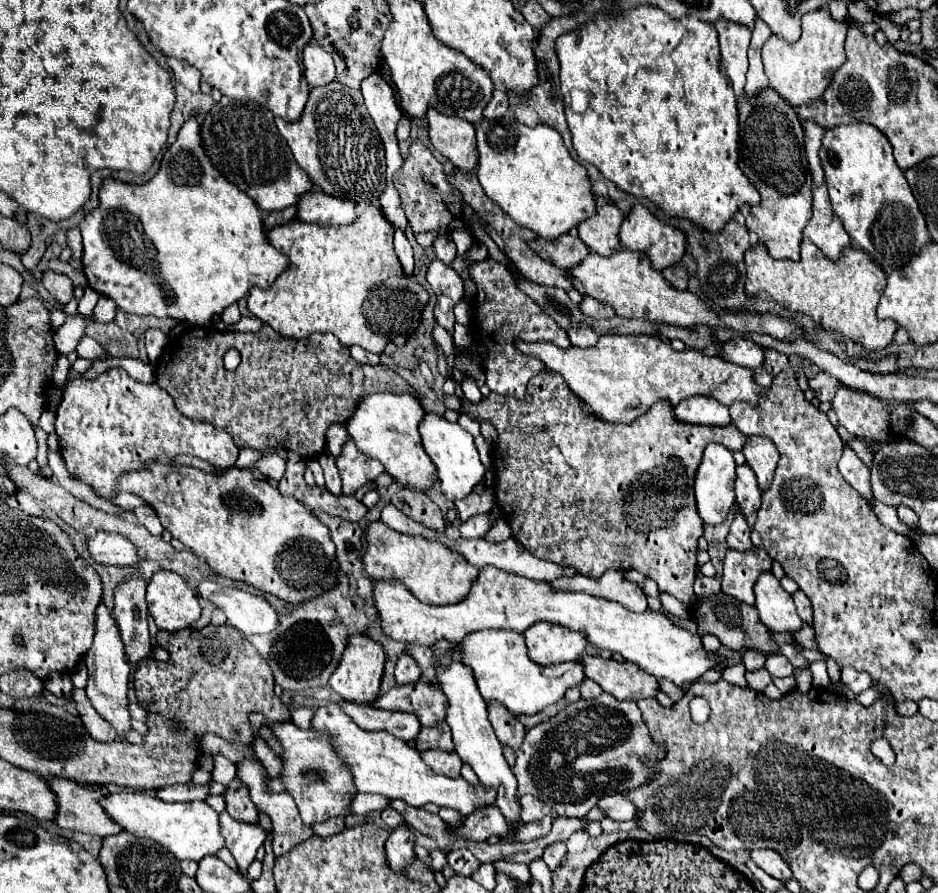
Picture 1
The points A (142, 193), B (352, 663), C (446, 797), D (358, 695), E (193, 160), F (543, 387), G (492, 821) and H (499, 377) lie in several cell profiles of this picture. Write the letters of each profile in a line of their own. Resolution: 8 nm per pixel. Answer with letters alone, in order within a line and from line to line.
A E
B D
C
F
G
H

